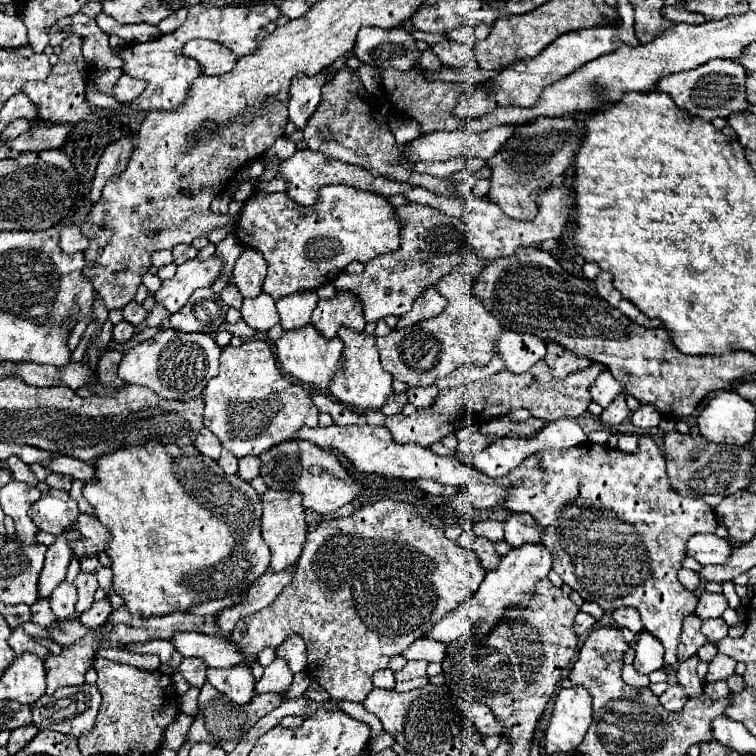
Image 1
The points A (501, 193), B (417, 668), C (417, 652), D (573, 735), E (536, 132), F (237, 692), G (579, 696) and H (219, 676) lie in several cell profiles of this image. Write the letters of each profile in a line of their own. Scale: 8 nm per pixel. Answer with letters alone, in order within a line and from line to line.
A E
B
C
D G
F H

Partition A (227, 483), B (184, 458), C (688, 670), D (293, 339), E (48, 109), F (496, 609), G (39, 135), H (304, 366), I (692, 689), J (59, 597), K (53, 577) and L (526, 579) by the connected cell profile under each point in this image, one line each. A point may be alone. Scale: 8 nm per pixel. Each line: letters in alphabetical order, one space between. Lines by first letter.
A B
C I
D H
E
F L
G
J
K

